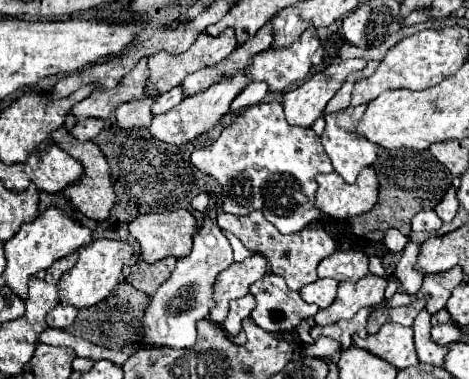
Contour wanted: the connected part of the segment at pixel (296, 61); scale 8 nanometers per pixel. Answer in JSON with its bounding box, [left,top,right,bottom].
[246,27,320,91]

